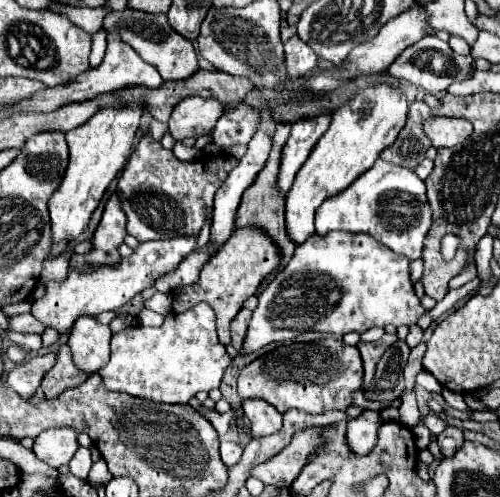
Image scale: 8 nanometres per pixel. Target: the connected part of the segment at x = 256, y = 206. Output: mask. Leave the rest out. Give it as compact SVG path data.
M281 124L277 126L277 132L273 136L273 148L271 148L271 154L269 154L269 160L265 164L265 168L259 172L255 184L243 194L243 200L241 200L241 206L237 210L237 222L235 222L235 228L245 228L245 226L253 226L253 228L261 228L273 242L277 242L279 250L281 250L281 266L269 274L269 278L265 278L265 282L261 282L259 290L265 288L273 278L275 274L279 274L287 262L291 260L293 256L293 250L295 250L295 244L289 240L287 232L285 232L285 198L277 192L275 188L275 180L277 180L277 170L279 170L279 158L281 158L281 148L285 146L287 138L289 138L289 132L291 132L291 126L289 124Z

